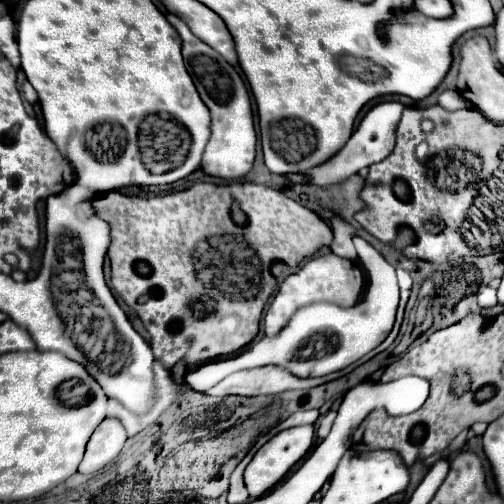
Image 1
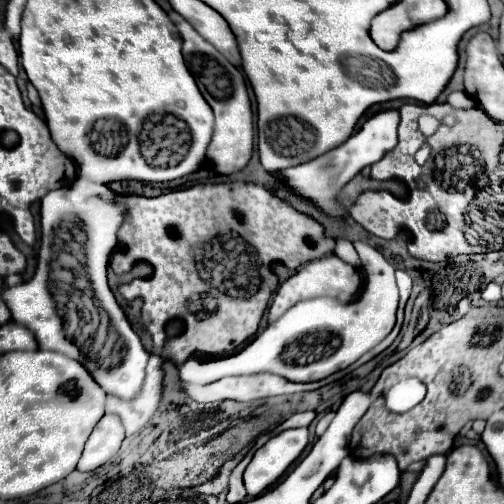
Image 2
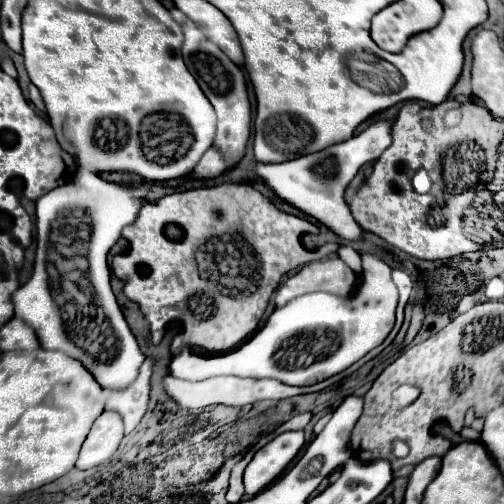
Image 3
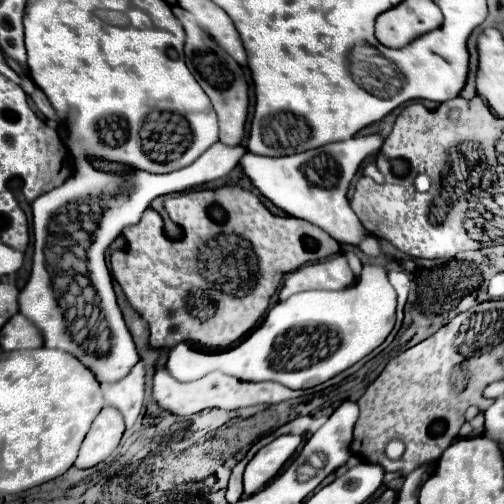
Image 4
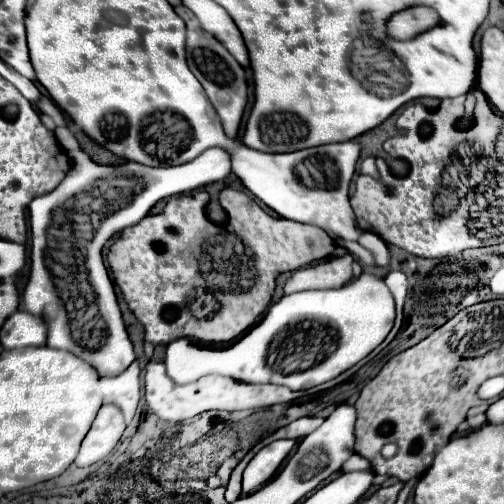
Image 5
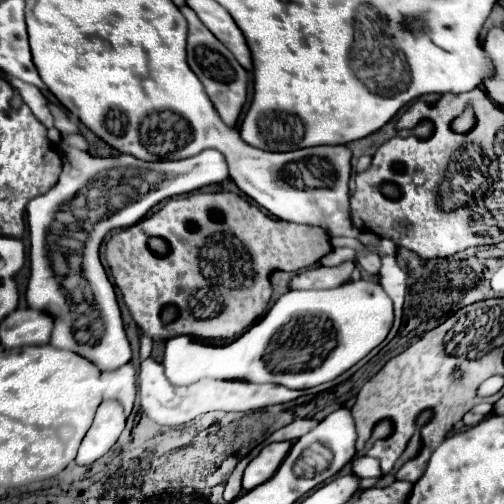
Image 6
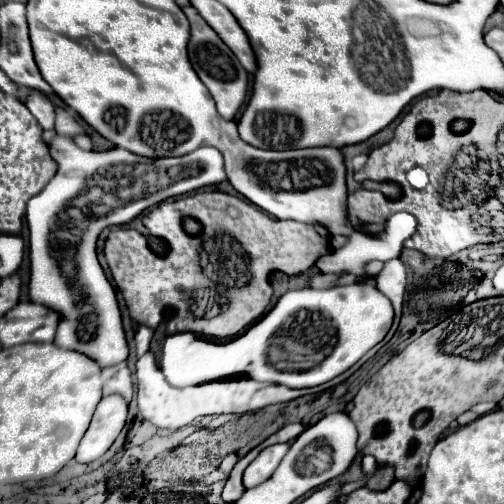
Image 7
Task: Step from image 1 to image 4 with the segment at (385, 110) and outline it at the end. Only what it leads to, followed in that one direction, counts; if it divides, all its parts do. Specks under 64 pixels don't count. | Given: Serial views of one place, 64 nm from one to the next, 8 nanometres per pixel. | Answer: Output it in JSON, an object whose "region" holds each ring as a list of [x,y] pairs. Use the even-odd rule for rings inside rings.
{"region":[[[368,134],[368,136],[354,136],[344,142],[326,144],[316,150],[282,156],[282,158],[266,158],[266,156],[256,156],[252,152],[246,152],[240,158],[240,166],[244,168],[244,174],[254,182],[254,186],[278,208],[282,208],[290,216],[296,216],[320,226],[334,240],[342,244],[356,246],[366,236],[366,230],[356,218],[356,214],[352,212],[346,200],[346,192],[358,166],[368,156],[378,154],[382,146],[384,146],[382,134]],[[334,174],[336,174],[336,182],[334,182]]]}

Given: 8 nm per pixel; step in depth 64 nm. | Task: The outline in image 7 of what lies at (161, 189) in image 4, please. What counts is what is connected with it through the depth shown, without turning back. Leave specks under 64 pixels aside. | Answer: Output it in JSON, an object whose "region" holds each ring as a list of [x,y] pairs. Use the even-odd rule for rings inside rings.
{"region":[[[60,134],[50,142],[50,154],[58,162],[58,172],[50,180],[50,184],[28,202],[26,222],[28,222],[28,230],[30,230],[30,300],[34,304],[52,308],[54,312],[58,312],[62,316],[58,330],[56,330],[56,338],[54,338],[56,346],[86,354],[88,358],[96,360],[100,364],[100,368],[120,364],[128,358],[130,348],[128,348],[128,342],[126,342],[126,336],[122,330],[122,318],[120,318],[116,292],[114,292],[112,284],[106,280],[104,270],[98,262],[96,240],[104,228],[128,224],[130,220],[140,216],[146,208],[160,204],[166,198],[180,196],[180,194],[198,190],[202,186],[220,184],[220,176],[218,176],[220,160],[214,156],[214,152],[216,152],[214,148],[204,146],[204,148],[198,148],[196,152],[190,152],[180,158],[148,160],[144,156],[134,156],[132,152],[128,152],[124,148],[114,148],[108,152],[86,152],[86,150],[80,150],[72,142],[72,138],[60,136]],[[80,304],[86,306],[84,310],[96,312],[96,316],[98,316],[96,336],[88,342],[82,342],[76,334],[78,316],[82,312]]]}

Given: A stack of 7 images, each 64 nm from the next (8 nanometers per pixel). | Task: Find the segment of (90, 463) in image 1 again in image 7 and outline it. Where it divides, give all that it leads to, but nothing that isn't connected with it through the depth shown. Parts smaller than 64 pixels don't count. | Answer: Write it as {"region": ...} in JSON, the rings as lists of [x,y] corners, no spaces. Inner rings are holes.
{"region":[[[104,396],[94,412],[90,428],[86,430],[78,446],[74,460],[78,460],[80,464],[90,464],[100,458],[124,428],[126,412],[128,406],[124,404],[122,396]]]}

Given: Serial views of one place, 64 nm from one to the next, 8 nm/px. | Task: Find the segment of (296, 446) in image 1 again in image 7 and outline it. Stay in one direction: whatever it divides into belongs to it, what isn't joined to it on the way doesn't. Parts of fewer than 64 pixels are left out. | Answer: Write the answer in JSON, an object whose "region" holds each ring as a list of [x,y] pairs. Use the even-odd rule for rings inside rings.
{"region":[[[289,443],[274,444],[274,446],[264,448],[256,456],[256,460],[252,460],[250,466],[246,468],[246,472],[244,472],[244,488],[254,488],[254,486],[262,484],[264,480],[268,480],[274,474],[274,470],[278,468],[280,460],[286,456],[289,448]]]}

